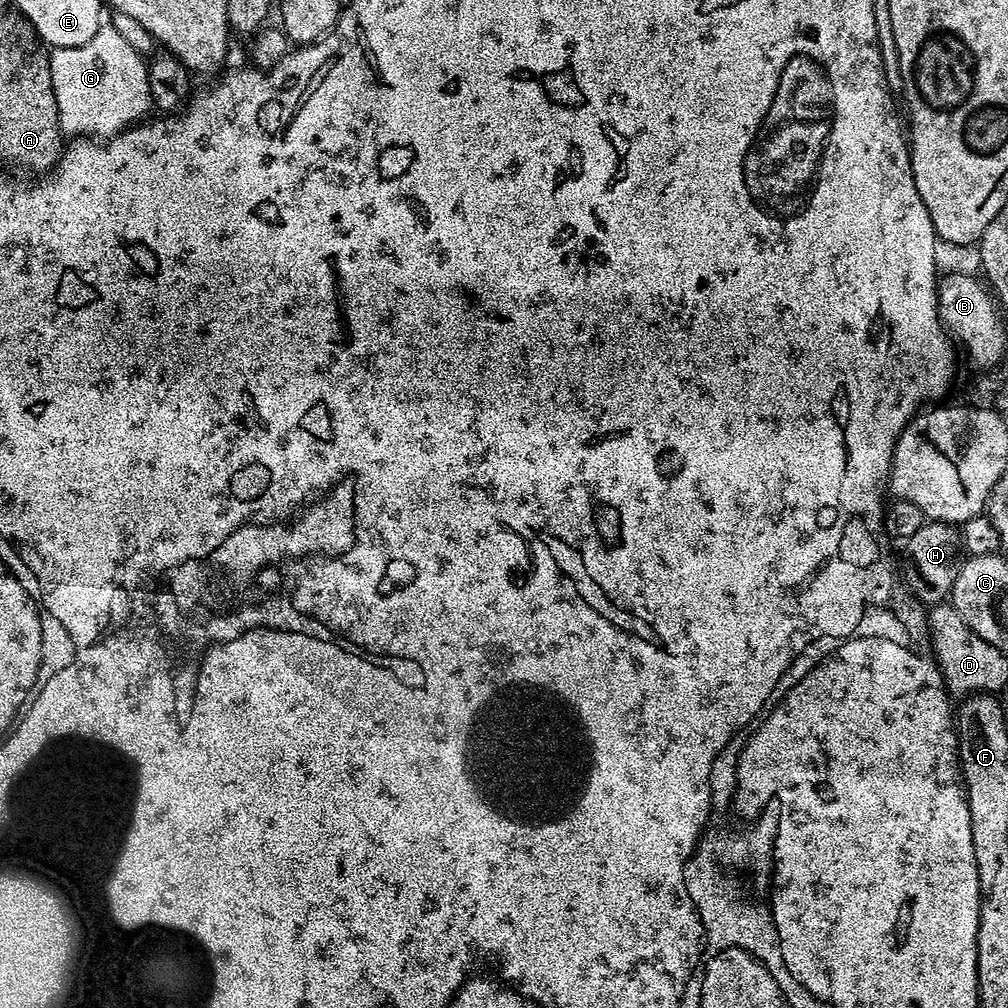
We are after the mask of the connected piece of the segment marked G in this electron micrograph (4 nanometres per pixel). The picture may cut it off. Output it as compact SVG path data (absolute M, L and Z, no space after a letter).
M102 26L86 46L53 48L48 57L58 102L60 131L68 138L111 138L143 121L153 107L148 64L111 26Z

